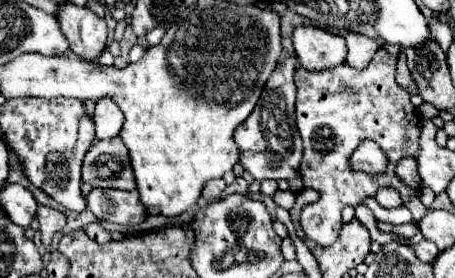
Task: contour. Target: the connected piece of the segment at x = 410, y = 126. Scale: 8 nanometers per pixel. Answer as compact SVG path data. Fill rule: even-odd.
M378 49L374 59L370 61L370 65L362 71L352 69L348 65L338 65L338 67L322 71L322 73L310 73L306 69L298 69L296 75L294 75L294 81L296 81L296 87L298 87L296 125L298 125L298 131L300 131L302 141L304 141L304 157L302 157L302 163L300 163L300 175L302 175L304 187L312 187L320 193L320 199L316 203L306 205L302 209L300 227L304 229L306 237L310 241L314 241L316 245L330 247L338 239L340 229L342 229L340 213L342 213L344 205L356 207L358 203L362 203L364 197L374 197L376 191L380 187L386 187L386 185L392 185L400 191L404 205L412 211L414 223L418 223L428 213L428 207L424 207L420 203L420 199L416 197L416 191L408 189L394 173L394 167L402 157L406 157L406 155L418 157L418 135L420 135L420 119L416 115L416 109L410 103L410 95L396 83L394 71L396 71L396 57L388 55L384 49ZM364 139L376 141L382 147L382 151L386 153L388 167L386 167L384 173L370 175L370 173L364 173L364 171L352 171L348 167L348 159L350 159L352 151Z

